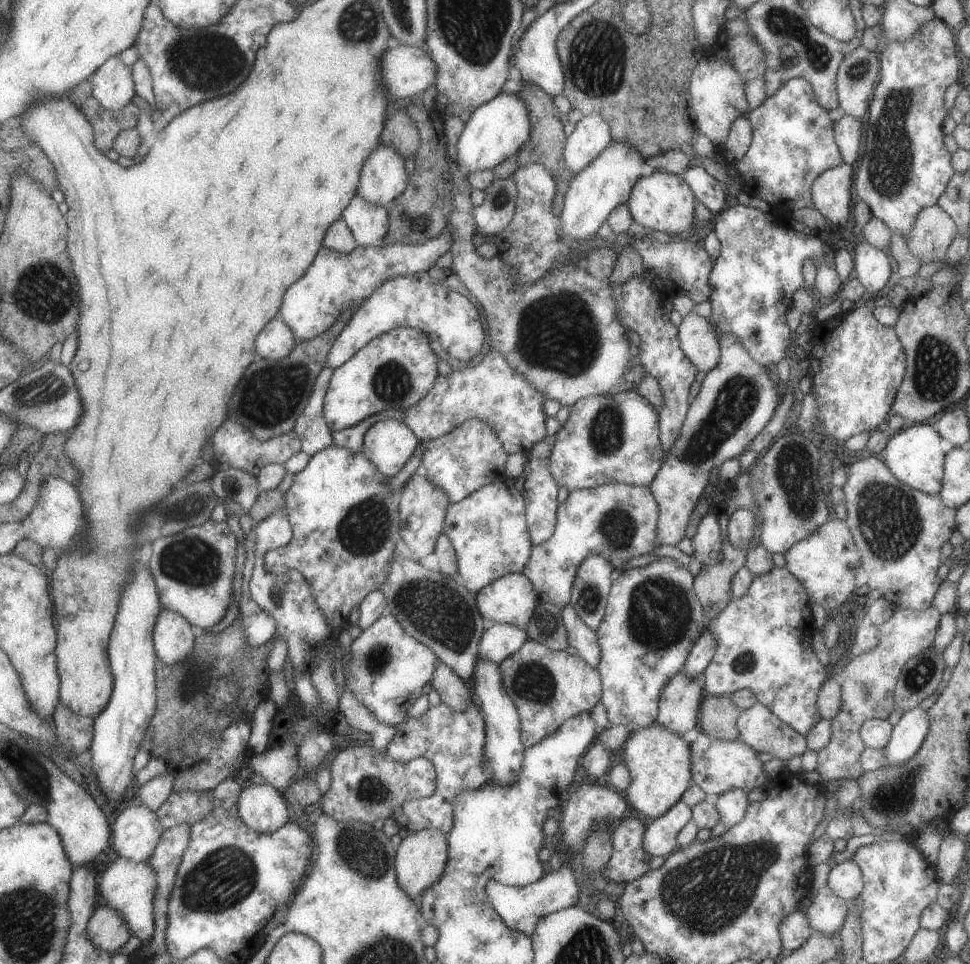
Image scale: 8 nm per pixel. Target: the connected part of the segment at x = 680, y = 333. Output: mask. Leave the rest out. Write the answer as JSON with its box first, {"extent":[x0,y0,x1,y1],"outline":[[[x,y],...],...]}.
{"extent":[677,310,720,373],"outline":[[[694,310],[690,311],[686,316],[682,317],[677,328],[677,340],[679,340],[679,348],[683,352],[683,356],[695,366],[697,371],[707,373],[717,366],[720,358],[720,348],[718,344],[718,333],[708,319],[699,317]]]}

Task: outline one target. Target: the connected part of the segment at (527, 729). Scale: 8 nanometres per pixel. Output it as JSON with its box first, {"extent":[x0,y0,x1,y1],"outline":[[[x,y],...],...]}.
{"extent":[500,640,602,747],"outline":[[[533,640],[525,642],[500,668],[507,694],[515,702],[522,719],[522,740],[526,747],[538,745],[580,713],[591,713],[602,698],[601,676],[593,666],[577,655],[551,650]]]}

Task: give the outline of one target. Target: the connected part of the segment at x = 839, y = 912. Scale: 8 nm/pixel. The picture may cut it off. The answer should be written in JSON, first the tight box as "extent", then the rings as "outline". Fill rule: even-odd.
{"extent":[805,891,847,937],"outline":[[[822,891],[811,898],[811,905],[805,912],[805,918],[812,932],[833,937],[843,925],[847,910],[847,902],[828,891]]]}

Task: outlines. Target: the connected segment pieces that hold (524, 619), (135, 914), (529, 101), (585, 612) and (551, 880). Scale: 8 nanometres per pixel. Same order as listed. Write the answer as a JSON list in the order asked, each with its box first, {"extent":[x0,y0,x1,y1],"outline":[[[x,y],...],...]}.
[{"extent":[478,573,542,628],"outline":[[[512,573],[478,594],[478,608],[488,626],[500,623],[527,628],[542,598],[524,573]]]},{"extent":[99,857,158,943],"outline":[[[118,857],[113,863],[105,865],[99,875],[99,894],[101,902],[113,906],[123,914],[123,920],[131,926],[133,936],[139,936],[149,943],[155,935],[155,892],[158,890],[158,875],[147,862],[131,862]]]},{"extent":[516,82,575,217],"outline":[[[526,82],[521,92],[518,93],[525,100],[527,108],[530,111],[531,139],[530,142],[527,142],[526,146],[523,146],[523,149],[516,157],[517,168],[541,163],[554,175],[558,193],[556,194],[553,210],[555,216],[561,217],[563,215],[563,206],[567,192],[569,192],[572,180],[575,178],[571,174],[571,170],[567,168],[565,156],[563,156],[563,150],[565,150],[565,146],[567,145],[567,134],[565,134],[565,126],[561,122],[561,112],[559,112],[559,108],[553,102],[554,98],[551,98],[543,88],[537,87],[537,84],[533,84],[533,82]]]},{"extent":[571,554,614,629],"outline":[[[591,554],[579,566],[571,605],[589,629],[598,629],[602,622],[613,577],[614,567],[610,560],[597,554]]]},{"extent":[487,861,579,937],"outline":[[[570,861],[561,865],[557,870],[548,870],[544,878],[525,887],[510,886],[491,880],[487,884],[487,896],[507,926],[533,937],[535,928],[543,918],[579,903],[579,884],[575,880]]]}]

